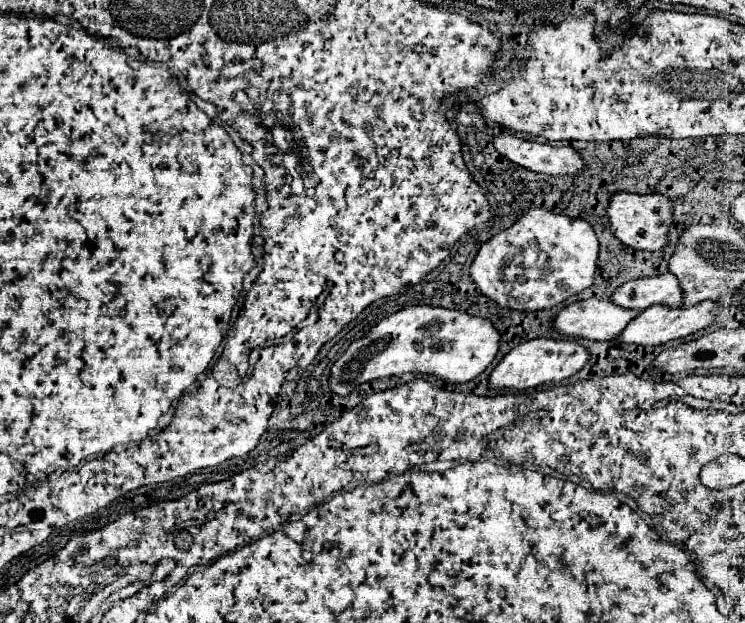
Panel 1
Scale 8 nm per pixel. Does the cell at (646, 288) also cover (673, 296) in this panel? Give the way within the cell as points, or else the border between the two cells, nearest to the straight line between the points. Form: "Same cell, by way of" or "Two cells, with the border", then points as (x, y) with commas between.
Same cell, by way of (676, 291)

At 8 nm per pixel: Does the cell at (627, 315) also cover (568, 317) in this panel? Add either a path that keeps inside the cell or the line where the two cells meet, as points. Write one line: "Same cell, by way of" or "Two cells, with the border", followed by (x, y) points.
Same cell, by way of (597, 318)

